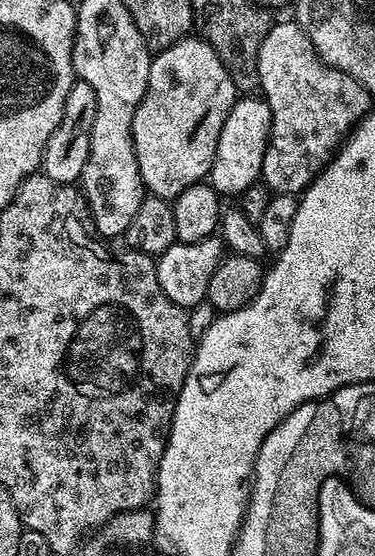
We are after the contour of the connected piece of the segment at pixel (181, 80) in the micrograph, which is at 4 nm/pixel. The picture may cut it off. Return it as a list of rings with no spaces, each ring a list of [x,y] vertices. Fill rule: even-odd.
[[[189,34],[152,56],[146,94],[132,119],[132,141],[145,189],[153,196],[173,201],[182,190],[201,183],[211,173],[222,126],[236,104],[238,93],[218,54],[199,35]]]

